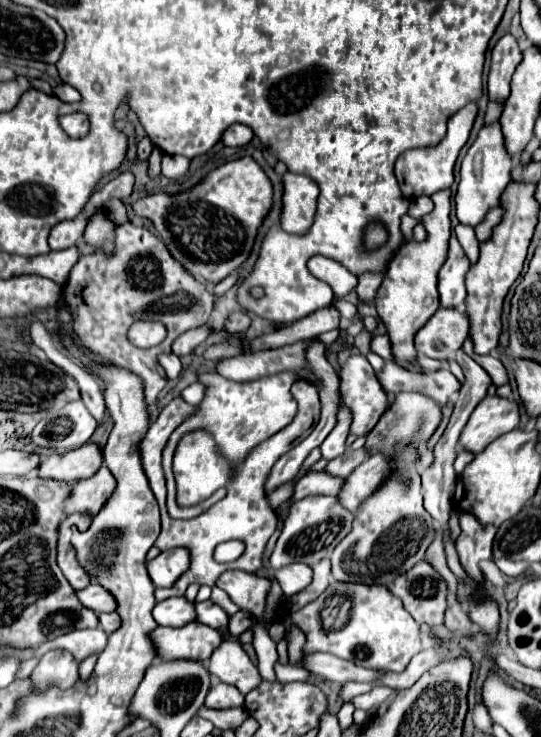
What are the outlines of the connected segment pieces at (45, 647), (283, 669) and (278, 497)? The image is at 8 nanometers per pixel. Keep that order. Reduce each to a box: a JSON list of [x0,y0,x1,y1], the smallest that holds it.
[[35,628,107,662],[275,662,311,682],[267,482,293,512]]

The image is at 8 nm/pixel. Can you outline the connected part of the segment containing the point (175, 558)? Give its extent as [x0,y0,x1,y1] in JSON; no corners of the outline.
[147,548,189,588]

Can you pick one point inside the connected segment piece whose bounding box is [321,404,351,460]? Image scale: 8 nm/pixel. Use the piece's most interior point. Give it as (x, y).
(334, 446)

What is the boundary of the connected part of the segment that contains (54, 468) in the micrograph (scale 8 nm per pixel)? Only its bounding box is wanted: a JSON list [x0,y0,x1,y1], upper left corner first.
[39,444,103,482]

